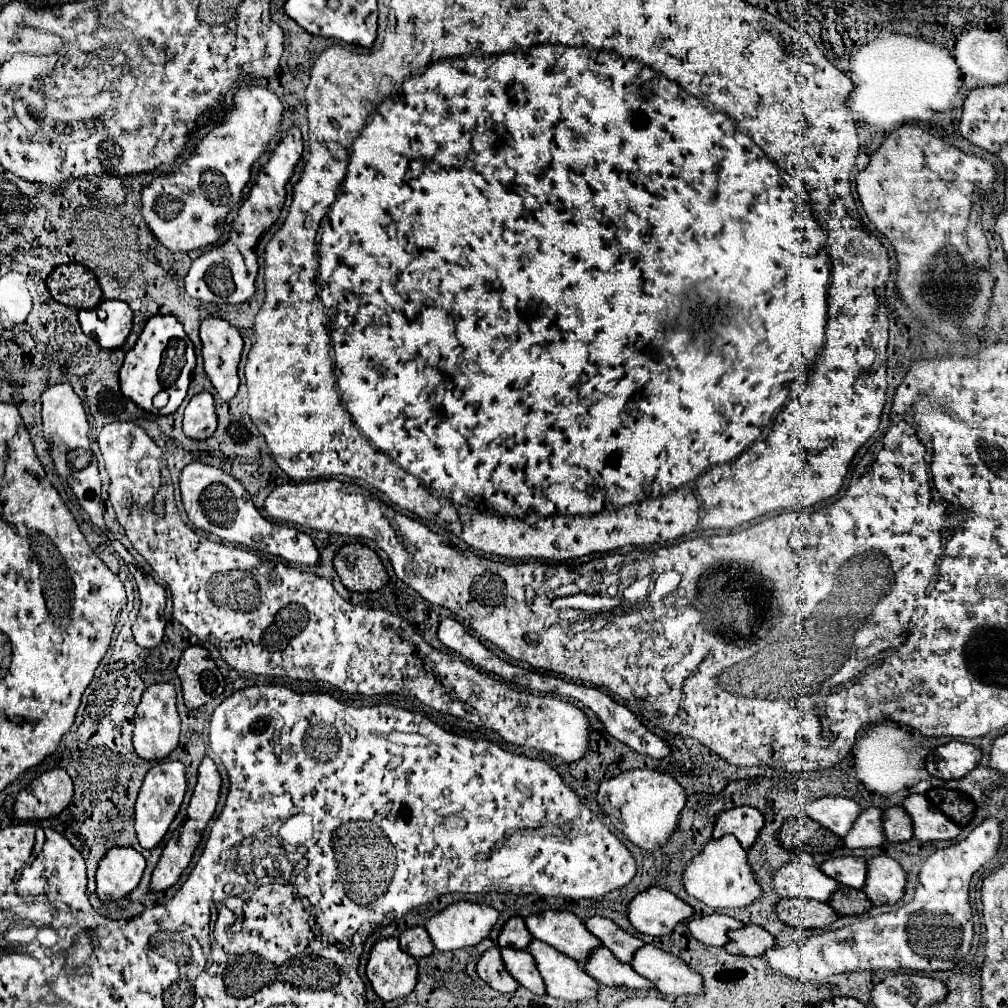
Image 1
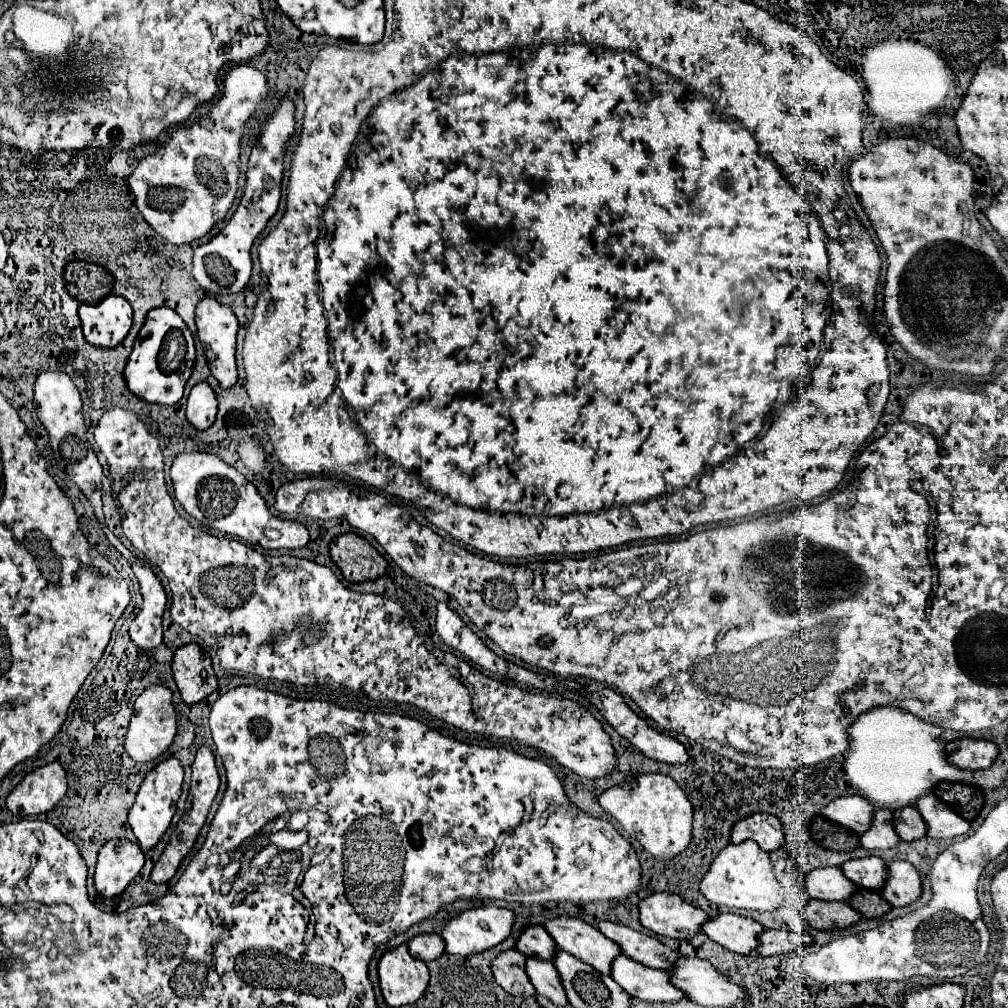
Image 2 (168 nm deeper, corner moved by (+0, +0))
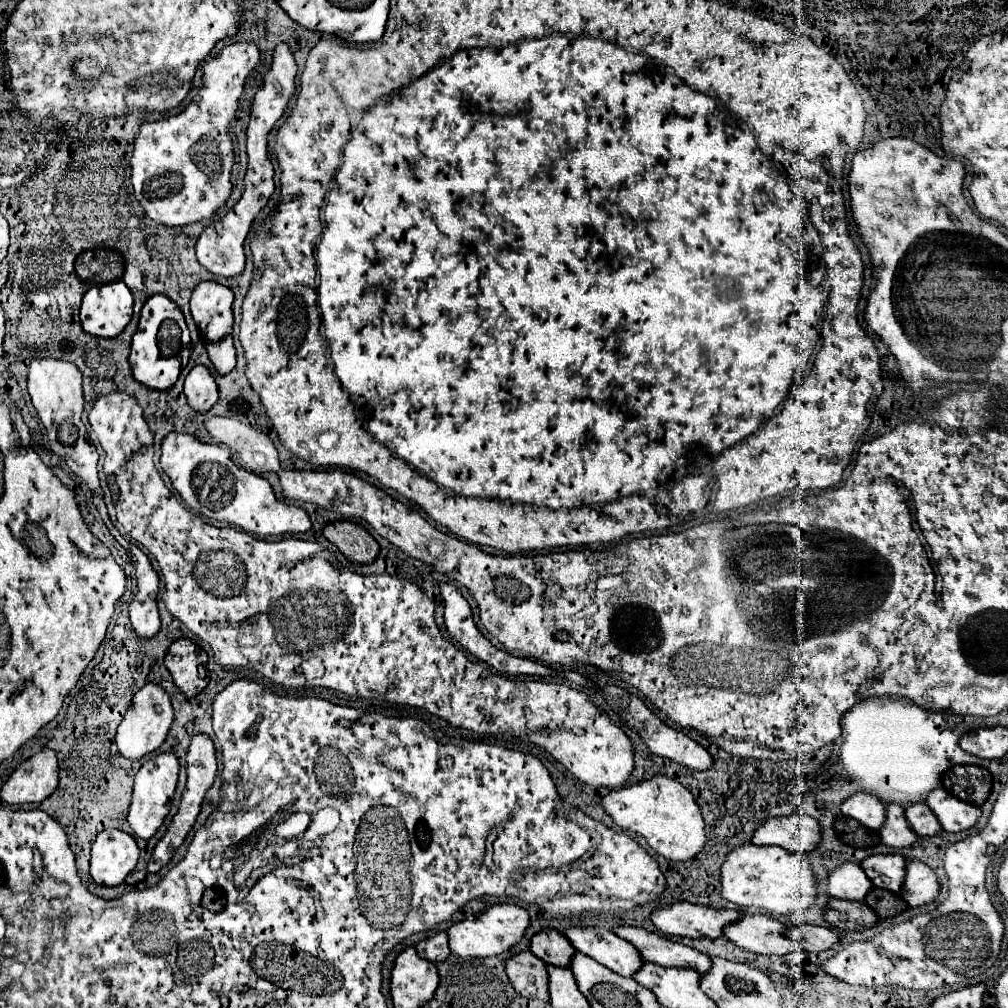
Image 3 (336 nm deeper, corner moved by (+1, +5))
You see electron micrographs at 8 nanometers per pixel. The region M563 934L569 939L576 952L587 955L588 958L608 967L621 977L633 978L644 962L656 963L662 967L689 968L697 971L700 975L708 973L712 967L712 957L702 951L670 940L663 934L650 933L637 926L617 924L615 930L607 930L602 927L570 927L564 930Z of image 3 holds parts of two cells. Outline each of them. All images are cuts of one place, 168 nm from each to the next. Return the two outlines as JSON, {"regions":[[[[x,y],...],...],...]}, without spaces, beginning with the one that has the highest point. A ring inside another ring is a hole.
{"regions":[[[[616,925],[615,934],[629,941],[641,953],[644,962],[656,963],[662,967],[689,968],[700,975],[708,973],[712,967],[712,957],[688,947],[680,942],[670,940],[663,934],[650,933],[644,928]]],[[[570,927],[563,931],[571,946],[621,977],[633,978],[644,959],[632,943],[602,927]]]]}

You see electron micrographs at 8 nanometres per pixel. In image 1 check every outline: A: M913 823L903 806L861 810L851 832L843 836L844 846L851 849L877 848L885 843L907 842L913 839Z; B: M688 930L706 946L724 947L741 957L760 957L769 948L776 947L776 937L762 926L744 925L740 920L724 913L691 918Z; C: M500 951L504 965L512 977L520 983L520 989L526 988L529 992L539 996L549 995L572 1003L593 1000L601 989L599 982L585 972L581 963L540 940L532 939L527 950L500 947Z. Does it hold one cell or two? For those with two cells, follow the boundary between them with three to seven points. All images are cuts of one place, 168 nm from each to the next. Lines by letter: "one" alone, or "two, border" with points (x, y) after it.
A: two, border (883, 809), (882, 827), (887, 842)
B: two, border (744, 925), (731, 930), (727, 934), (728, 942), (722, 946)
C: two, border (527, 950), (535, 962), (547, 994)

